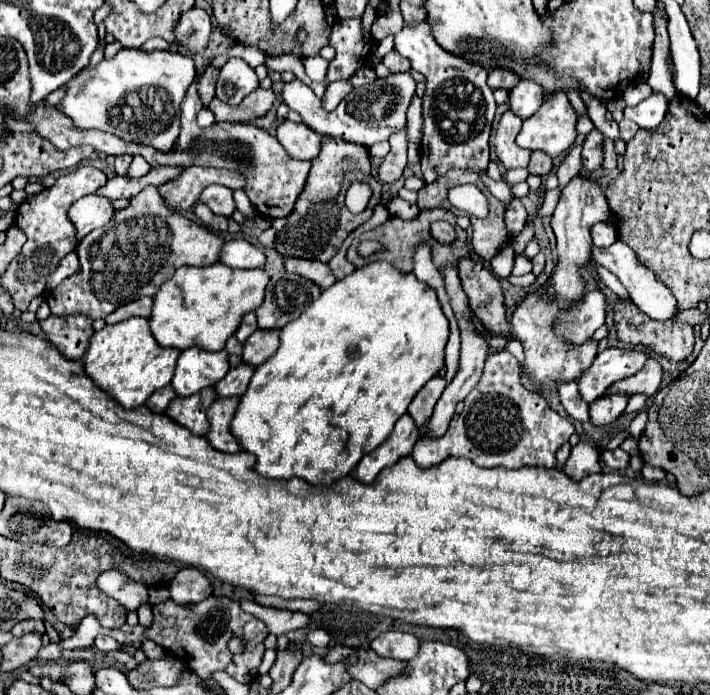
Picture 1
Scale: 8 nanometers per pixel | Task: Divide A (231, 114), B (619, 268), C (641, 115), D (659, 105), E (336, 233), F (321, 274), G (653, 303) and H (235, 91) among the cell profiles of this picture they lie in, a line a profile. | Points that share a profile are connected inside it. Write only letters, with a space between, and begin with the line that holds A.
A
B G
C D
E
F
H

